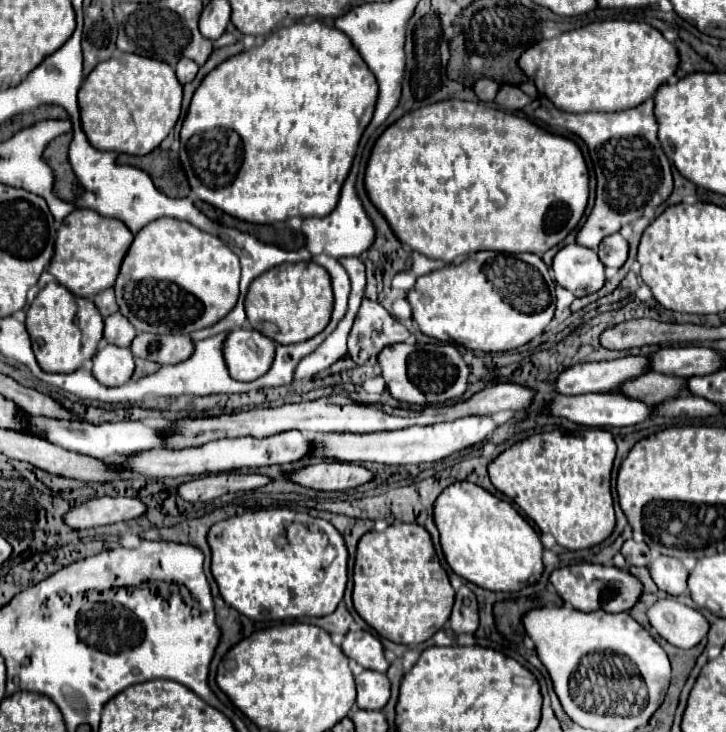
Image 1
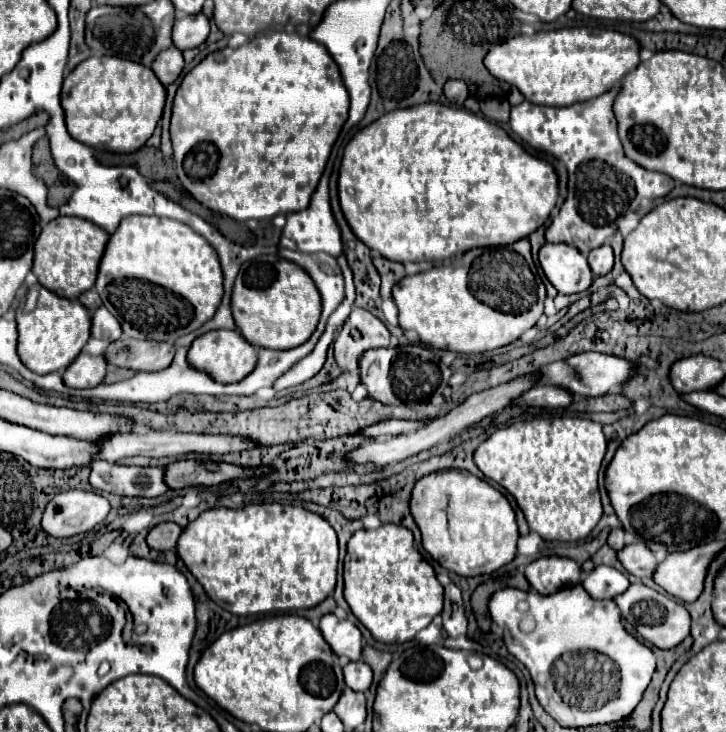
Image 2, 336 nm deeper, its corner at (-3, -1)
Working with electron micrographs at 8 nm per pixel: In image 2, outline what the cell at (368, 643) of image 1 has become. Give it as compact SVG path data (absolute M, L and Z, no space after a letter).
M328 613L320 619L320 631L336 655L344 655L350 661L360 659L362 633L354 623L346 619L342 621L334 613Z

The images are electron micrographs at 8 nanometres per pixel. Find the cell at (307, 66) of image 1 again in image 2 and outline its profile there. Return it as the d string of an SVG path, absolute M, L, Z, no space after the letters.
M270 31L264 35L256 35L250 41L246 41L244 45L240 45L238 49L226 47L220 51L214 51L210 55L206 55L192 71L188 71L176 91L174 97L174 105L172 105L172 121L170 121L170 137L172 137L172 149L174 149L174 167L176 167L176 175L182 183L182 187L204 207L228 215L236 221L248 221L248 219L272 219L276 215L288 215L292 211L302 211L304 207L308 207L312 191L316 189L320 175L326 167L330 149L344 125L344 121L348 119L348 107L350 107L350 97L348 91L342 83L340 71L336 67L336 63L332 61L330 53L320 45L314 43L308 37L300 37L296 33L288 33L288 31Z

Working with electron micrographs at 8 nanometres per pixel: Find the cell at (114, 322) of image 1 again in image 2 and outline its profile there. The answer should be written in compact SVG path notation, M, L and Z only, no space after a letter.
M98 307L98 311L92 315L92 337L116 341L120 339L120 335L122 335L122 329L116 317L106 307Z

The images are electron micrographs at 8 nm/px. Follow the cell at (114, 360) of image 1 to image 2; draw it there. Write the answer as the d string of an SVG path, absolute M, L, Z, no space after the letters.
M91 331L91 337L87 344L76 359L66 367L66 371L64 371L64 375L62 375L64 383L66 383L68 387L76 387L76 389L84 389L84 387L96 387L96 385L100 385L102 379L104 379L104 375L106 375L106 361L104 361L104 357L102 357L102 353L104 353L106 347L111 342L112 341L108 341L108 339L102 339L102 337L92 337Z

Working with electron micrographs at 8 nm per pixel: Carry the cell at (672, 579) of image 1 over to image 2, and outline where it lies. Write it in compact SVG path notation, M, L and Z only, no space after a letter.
M626 543L624 549L616 551L618 561L622 563L622 567L636 575L636 577L652 577L658 559L654 557L654 553L644 545L644 543Z

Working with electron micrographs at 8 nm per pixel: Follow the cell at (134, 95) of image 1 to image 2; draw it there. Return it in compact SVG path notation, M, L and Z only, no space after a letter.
M88 57L66 75L60 97L66 129L76 141L110 153L134 153L154 133L166 89L150 67L120 57Z

